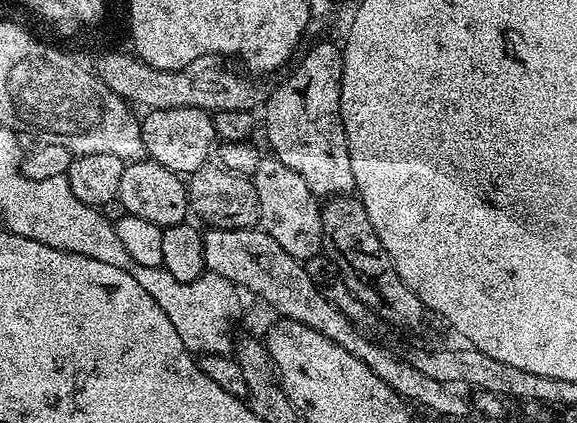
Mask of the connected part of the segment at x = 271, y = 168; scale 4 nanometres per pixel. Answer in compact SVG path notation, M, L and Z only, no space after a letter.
M264 156L258 164L258 172L252 174L250 181L258 192L259 225L267 234L274 236L278 244L282 244L286 253L301 260L309 260L325 249L321 203L318 195L310 192L310 184L306 184L298 172L286 168L286 164L274 156Z

